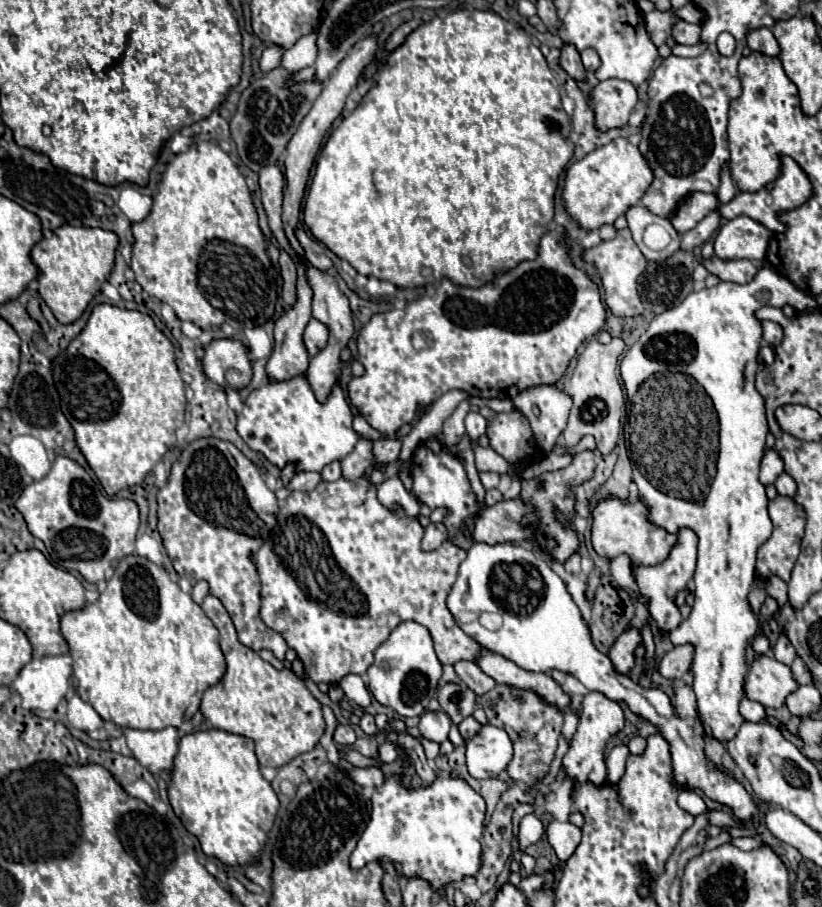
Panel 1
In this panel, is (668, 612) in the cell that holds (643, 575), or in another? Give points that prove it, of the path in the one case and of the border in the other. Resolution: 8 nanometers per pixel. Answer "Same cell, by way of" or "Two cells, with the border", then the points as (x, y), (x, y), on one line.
Same cell, by way of (658, 594)

